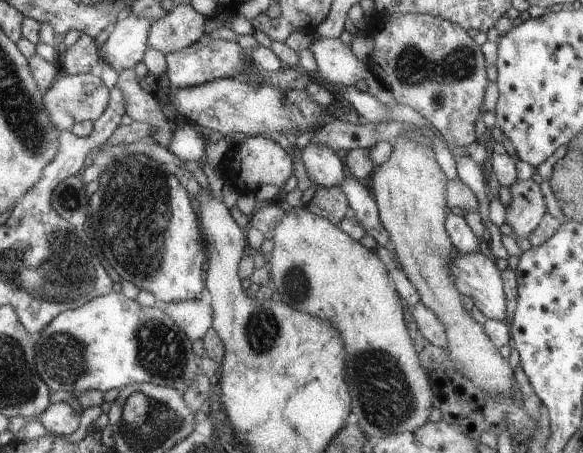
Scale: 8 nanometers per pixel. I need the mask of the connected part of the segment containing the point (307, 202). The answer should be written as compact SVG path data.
M312 183L311 187L303 192L302 207L336 225L351 215L348 199L340 187L327 189Z

